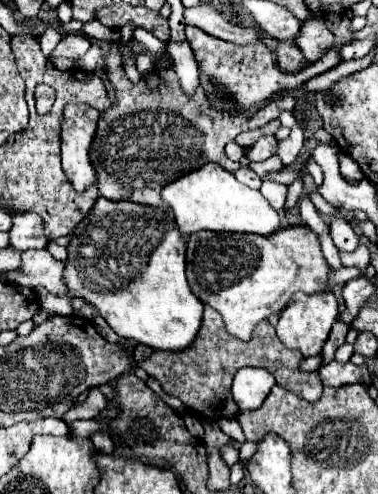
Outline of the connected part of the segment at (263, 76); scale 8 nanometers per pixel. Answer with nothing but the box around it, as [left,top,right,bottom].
[186,26,342,110]

